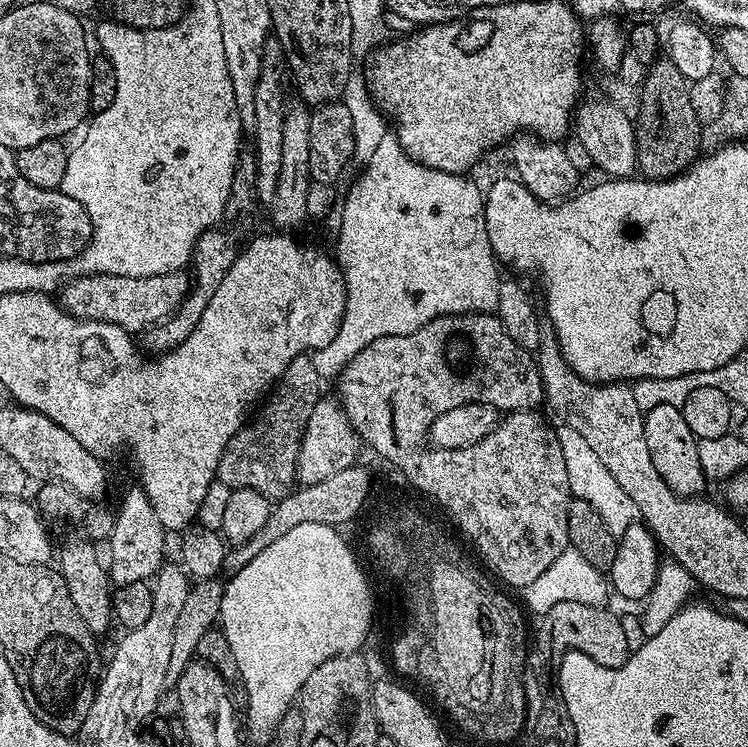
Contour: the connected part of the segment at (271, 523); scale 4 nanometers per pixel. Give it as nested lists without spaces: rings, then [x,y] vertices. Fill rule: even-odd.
[[[355,464],[347,467],[346,470],[338,471],[337,474],[326,478],[325,481],[301,485],[289,492],[287,496],[279,499],[273,505],[270,516],[261,530],[245,543],[231,547],[230,552],[227,551],[223,555],[223,567],[230,572],[241,569],[242,566],[246,566],[246,563],[252,562],[262,550],[270,546],[270,543],[276,542],[287,531],[294,530],[295,526],[300,526],[304,522],[320,521],[335,527],[354,519],[361,512],[372,490],[370,474],[361,466]]]

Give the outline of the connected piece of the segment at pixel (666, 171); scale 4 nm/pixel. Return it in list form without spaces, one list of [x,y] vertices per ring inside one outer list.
[[[657,58],[647,65],[640,93],[640,120],[635,121],[638,172],[646,180],[669,180],[689,171],[700,159],[702,123],[691,105],[690,82],[675,60]]]

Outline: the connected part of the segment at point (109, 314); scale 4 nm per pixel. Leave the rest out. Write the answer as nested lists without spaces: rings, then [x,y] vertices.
[[[183,271],[170,274],[158,274],[146,278],[130,278],[129,276],[78,276],[69,279],[63,285],[64,293],[58,296],[59,303],[65,312],[77,316],[79,320],[101,320],[114,326],[122,326],[133,334],[143,334],[162,320],[167,320],[175,313],[180,303],[190,291],[189,277],[184,277]]]

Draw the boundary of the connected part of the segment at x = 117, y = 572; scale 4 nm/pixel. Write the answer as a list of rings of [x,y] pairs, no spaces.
[[[143,490],[128,492],[120,504],[120,510],[114,516],[110,545],[112,544],[112,564],[110,560],[110,579],[113,585],[123,586],[139,580],[147,581],[155,577],[165,563],[164,536],[166,529],[158,522],[158,514],[154,514],[154,506],[150,506],[150,498],[146,498]]]

